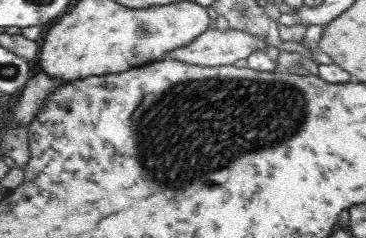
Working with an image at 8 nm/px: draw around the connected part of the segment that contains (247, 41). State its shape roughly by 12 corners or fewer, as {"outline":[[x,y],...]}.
{"outline":[[209,27],[164,58],[233,66],[268,47],[262,36]]}

